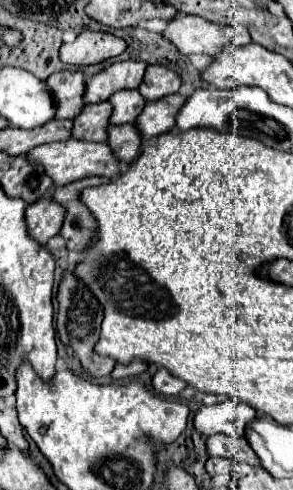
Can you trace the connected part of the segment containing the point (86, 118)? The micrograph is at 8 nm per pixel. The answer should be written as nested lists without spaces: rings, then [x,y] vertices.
[[[107,101],[85,105],[81,113],[73,119],[71,137],[87,141],[103,141],[107,135],[105,127],[109,125],[109,115],[111,115],[111,105]]]

